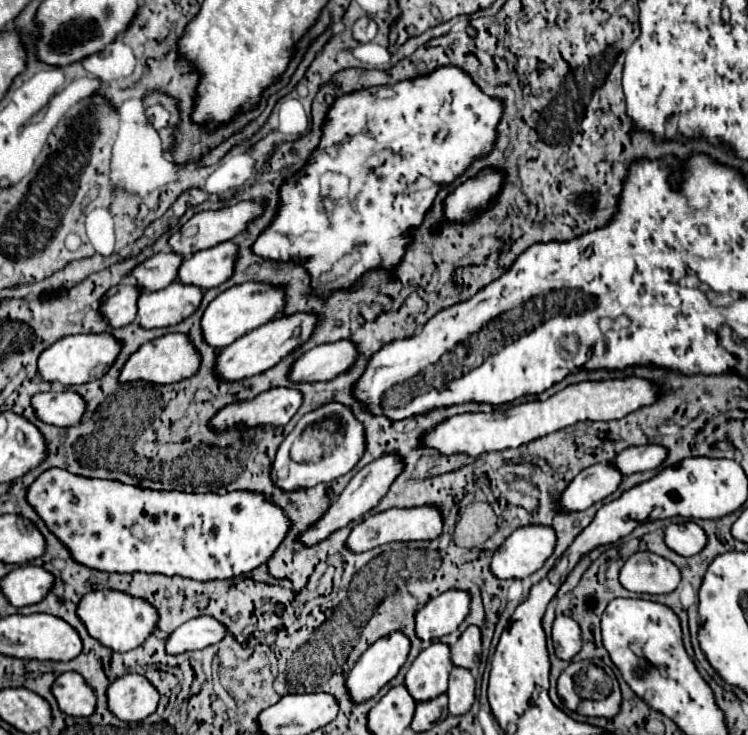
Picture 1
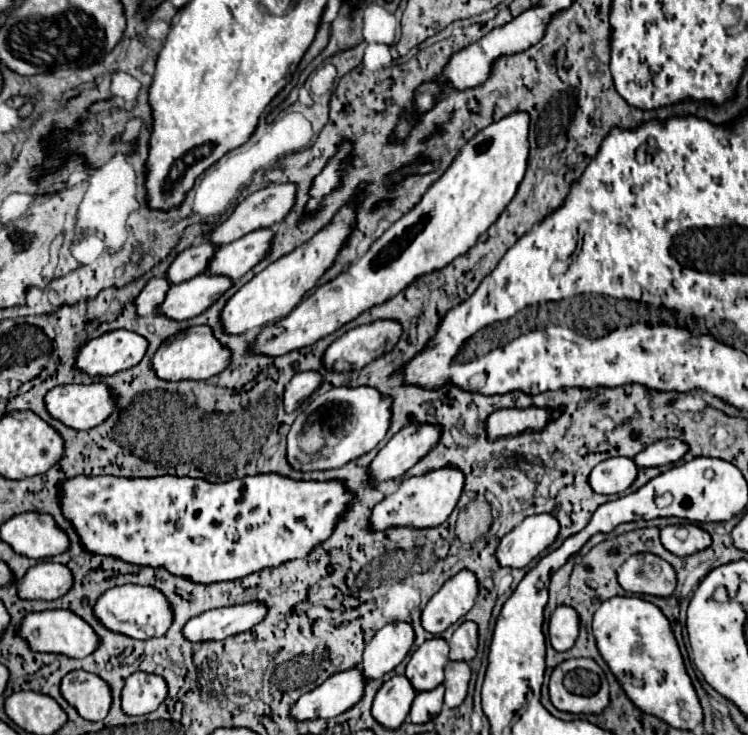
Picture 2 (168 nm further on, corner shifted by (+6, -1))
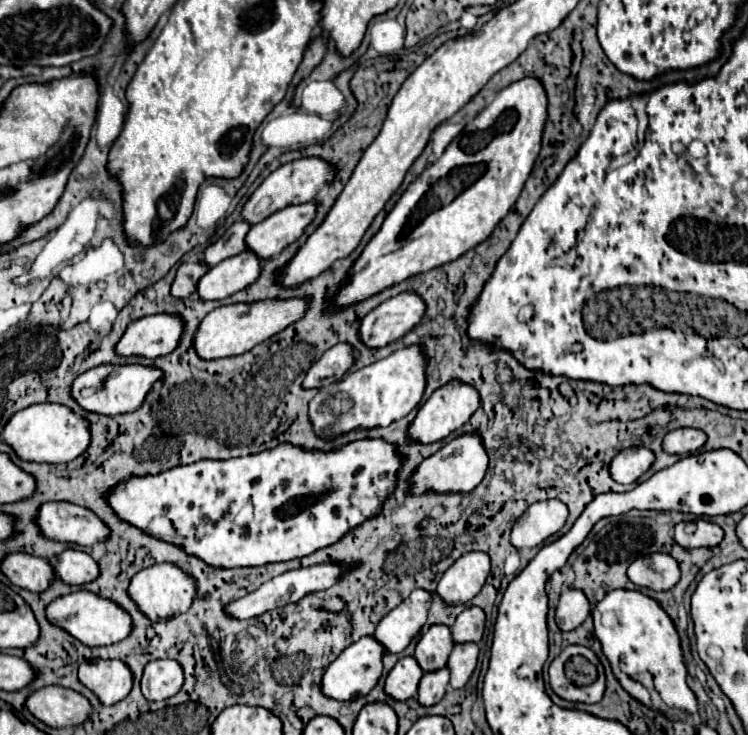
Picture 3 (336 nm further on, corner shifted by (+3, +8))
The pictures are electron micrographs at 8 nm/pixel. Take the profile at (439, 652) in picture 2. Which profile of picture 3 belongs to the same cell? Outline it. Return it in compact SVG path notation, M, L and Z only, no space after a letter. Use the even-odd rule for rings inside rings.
M430 625L416 645L416 661L422 671L432 673L446 667L446 659L454 647L450 629L446 625Z

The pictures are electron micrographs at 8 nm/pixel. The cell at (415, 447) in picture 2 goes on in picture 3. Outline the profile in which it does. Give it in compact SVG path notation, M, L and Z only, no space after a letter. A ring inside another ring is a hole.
M448 383L448 385L440 387L440 389L436 389L430 395L430 399L424 405L420 405L412 425L408 427L408 439L418 441L422 445L442 441L450 433L454 433L458 427L462 427L472 417L472 413L478 409L478 405L480 405L480 397L478 397L478 391L472 385Z

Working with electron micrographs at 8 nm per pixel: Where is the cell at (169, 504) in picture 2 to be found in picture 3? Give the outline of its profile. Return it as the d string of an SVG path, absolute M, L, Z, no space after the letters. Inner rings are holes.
M382 439L354 441L332 453L302 451L282 443L256 455L228 461L198 461L158 475L128 477L128 481L120 481L108 489L106 501L122 523L136 525L136 529L144 529L144 533L184 549L188 555L202 559L206 565L218 569L254 567L306 557L316 549L336 543L350 529L378 515L384 499L394 489L398 467L400 459L394 445ZM246 505L254 507L254 517L246 525L236 525L234 517Z

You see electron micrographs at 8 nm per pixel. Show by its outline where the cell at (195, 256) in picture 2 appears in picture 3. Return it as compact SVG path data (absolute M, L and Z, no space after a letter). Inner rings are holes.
M236 221L232 227L226 229L226 233L220 239L216 239L216 243L212 243L204 249L202 263L208 267L214 267L224 259L242 253L246 249L244 237L246 237L248 229L250 229L250 225L246 221Z

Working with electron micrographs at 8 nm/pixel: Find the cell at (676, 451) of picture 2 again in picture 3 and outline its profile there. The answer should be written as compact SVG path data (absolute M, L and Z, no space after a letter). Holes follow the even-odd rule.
M674 429L664 437L662 449L666 453L686 455L698 451L704 443L706 443L706 433L700 429Z

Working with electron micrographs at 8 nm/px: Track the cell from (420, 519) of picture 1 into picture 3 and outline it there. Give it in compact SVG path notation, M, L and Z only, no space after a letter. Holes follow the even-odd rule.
M460 435L446 443L440 451L426 457L410 475L408 485L412 495L424 493L470 493L484 477L488 467L488 455L482 447L482 439L478 435Z

